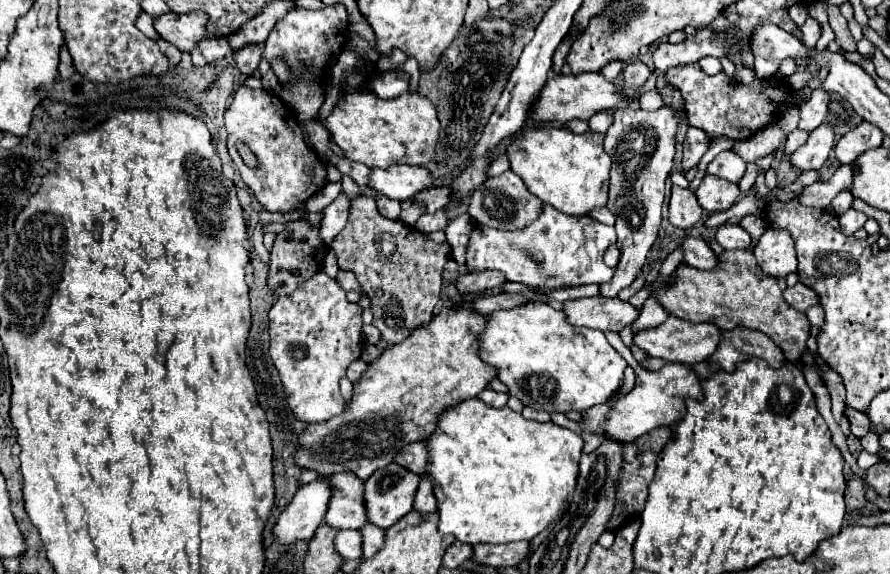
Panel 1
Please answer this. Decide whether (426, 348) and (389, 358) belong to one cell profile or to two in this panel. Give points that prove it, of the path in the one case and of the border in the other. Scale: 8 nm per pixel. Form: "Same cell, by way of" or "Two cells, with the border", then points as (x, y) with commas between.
Same cell, by way of (408, 351)

